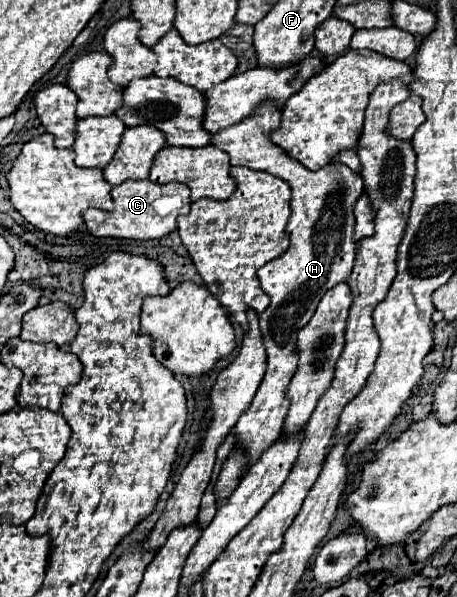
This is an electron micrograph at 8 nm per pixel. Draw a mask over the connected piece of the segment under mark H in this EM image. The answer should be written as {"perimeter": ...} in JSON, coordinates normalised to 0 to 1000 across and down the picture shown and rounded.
{"perimeter":[[[575,173],[558,193],[540,193],[532,206],[497,213],[462,229],[462,240],[488,250],[505,263],[505,276],[580,286],[628,303],[637,313],[637,367],[628,390],[637,410],[624,427],[589,437],[562,454],[575,487],[593,497],[593,511],[567,528],[571,561],[584,585],[584,625],[562,652],[540,688],[523,698],[519,745],[540,752],[549,779],[575,762],[575,755],[615,732],[619,702],[628,698],[628,648],[646,625],[654,598],[646,595],[646,568],[659,548],[681,538],[698,501],[737,474],[751,474],[777,437],[772,404],[772,343],[794,320],[794,300],[746,273],[711,276],[702,286],[676,286],[646,266],[632,266],[624,253],[593,240],[593,223],[611,213],[615,183],[602,173]]]}

